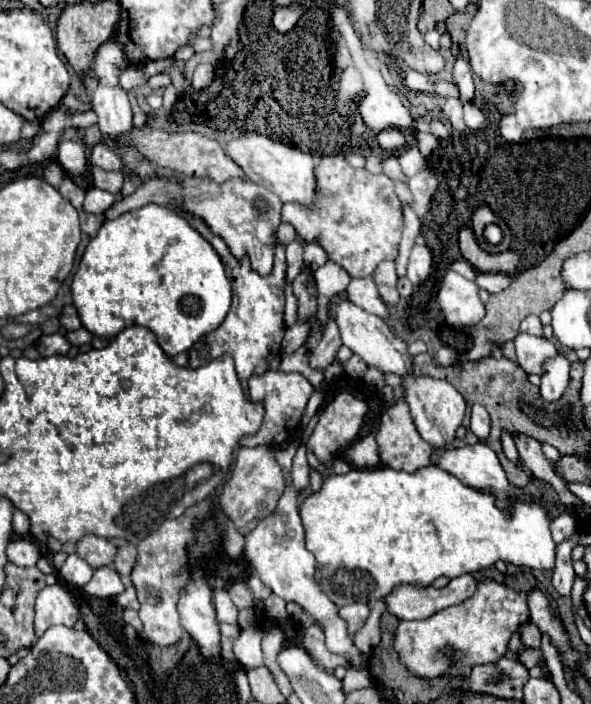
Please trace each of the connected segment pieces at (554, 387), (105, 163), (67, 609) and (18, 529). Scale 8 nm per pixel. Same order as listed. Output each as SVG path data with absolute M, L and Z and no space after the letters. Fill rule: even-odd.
M563 354L547 358L543 364L545 372L541 374L541 394L547 394L547 400L559 400L569 382L569 360Z
M95 144L91 150L91 164L103 170L121 170L119 156L105 144Z
M61 584L45 586L37 594L37 602L35 602L35 634L37 636L43 636L47 628L57 624L73 628L77 620L79 620L79 610L73 602L73 596Z
M15 510L15 512L13 512L13 532L19 534L19 536L23 536L23 534L27 534L27 530L29 530L29 520L27 520L27 516L21 514L19 510Z

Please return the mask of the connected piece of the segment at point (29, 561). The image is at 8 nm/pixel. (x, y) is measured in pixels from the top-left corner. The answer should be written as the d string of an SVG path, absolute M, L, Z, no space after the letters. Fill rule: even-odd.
M13 540L7 546L7 558L15 566L35 566L39 560L39 550L29 540Z

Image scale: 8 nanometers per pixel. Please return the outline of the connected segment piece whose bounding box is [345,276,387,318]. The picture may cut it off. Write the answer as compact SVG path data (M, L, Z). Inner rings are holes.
M367 276L367 278L353 278L351 284L347 286L345 294L347 294L347 298L349 298L353 304L361 306L363 310L367 310L367 312L371 312L371 314L377 314L377 316L381 316L381 318L387 316L387 306L385 306L385 302L379 298L377 286L375 286L375 282L373 282L371 276Z

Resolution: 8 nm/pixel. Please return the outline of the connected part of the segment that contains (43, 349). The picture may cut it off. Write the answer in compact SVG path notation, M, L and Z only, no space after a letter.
M45 334L37 340L37 352L41 356L53 356L53 354L67 354L71 344L61 334Z

